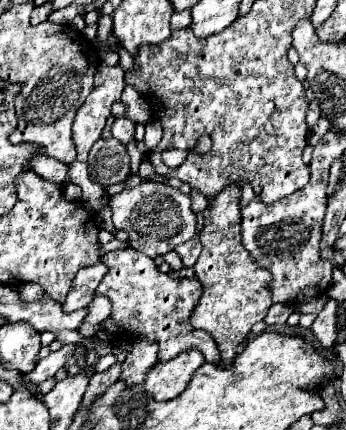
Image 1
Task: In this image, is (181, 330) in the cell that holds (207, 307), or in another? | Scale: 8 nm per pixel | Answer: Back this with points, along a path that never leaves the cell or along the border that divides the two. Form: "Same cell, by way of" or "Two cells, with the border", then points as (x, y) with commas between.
Two cells, with the border (195, 277), (202, 283), (203, 292), (189, 321), (191, 321), (191, 325), (195, 329), (206, 331), (212, 336), (219, 348), (222, 364)

